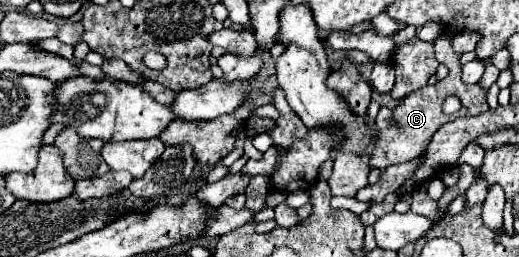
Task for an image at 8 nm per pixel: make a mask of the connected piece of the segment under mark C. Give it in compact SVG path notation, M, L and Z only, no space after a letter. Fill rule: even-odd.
M435 39L435 55L437 61L445 63L445 67L449 69L449 75L443 81L437 81L431 87L421 87L421 91L413 91L413 95L409 95L409 99L401 99L401 103L395 103L393 107L393 121L389 125L387 131L379 133L379 143L371 153L371 161L369 167L381 169L385 171L389 165L397 165L397 163L405 163L411 159L417 159L425 147L429 145L429 139L433 137L433 133L443 125L449 123L457 117L465 117L465 115L481 115L485 113L487 107L487 99L485 99L485 91L479 85L465 85L461 81L461 65L459 65L459 55L451 49L451 41L449 39ZM455 95L461 101L461 109L457 113L445 115L443 113L443 101Z

